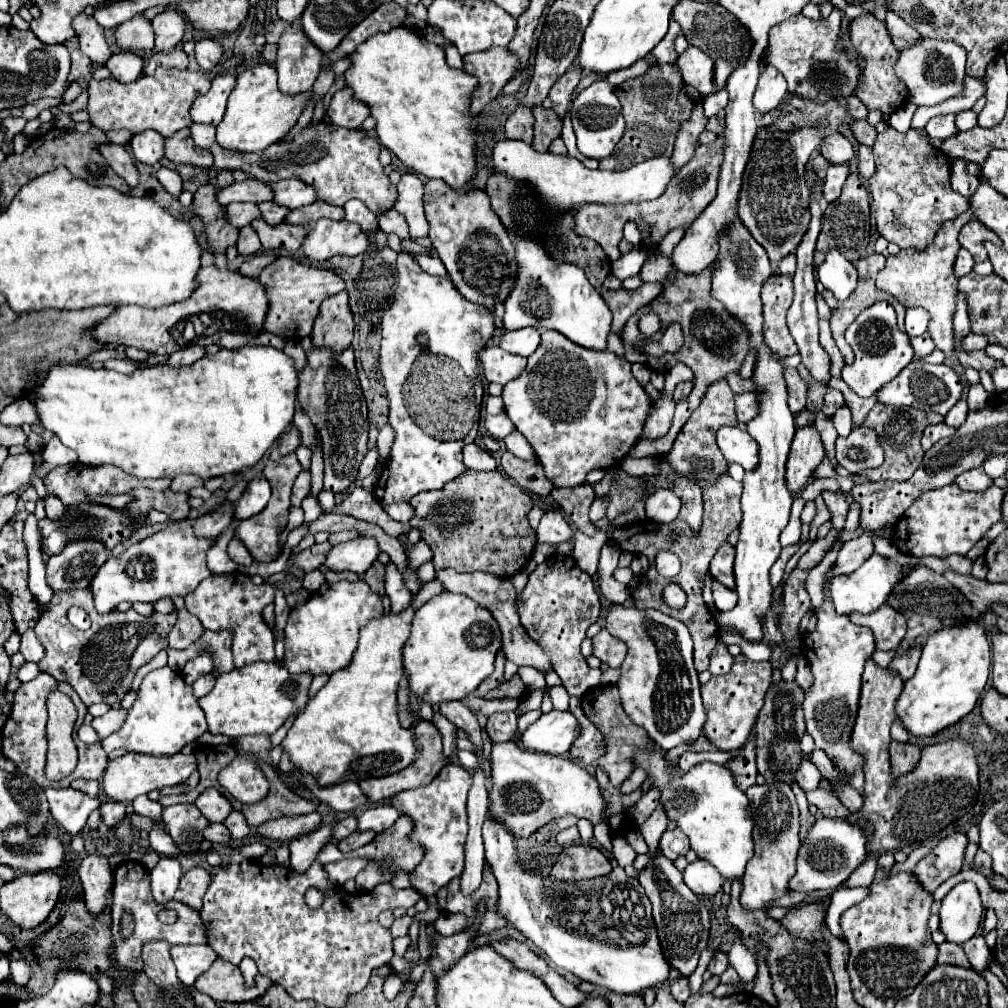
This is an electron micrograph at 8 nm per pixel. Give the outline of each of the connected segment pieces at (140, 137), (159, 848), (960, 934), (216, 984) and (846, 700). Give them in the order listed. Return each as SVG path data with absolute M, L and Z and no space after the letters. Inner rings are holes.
M144 130L130 140L130 152L142 164L154 166L164 156L164 138L156 130Z
M156 828L150 832L150 848L154 852L158 852L160 856L174 856L174 858L180 856L180 848L176 848L176 844L172 844L172 838Z
M960 882L944 896L940 904L940 930L948 942L964 944L976 934L982 912L984 908L978 888L972 882Z
M216 958L214 964L196 980L194 988L216 1002L248 1002L262 996L270 984L272 980L266 976L256 976L256 984L246 990L240 968Z
M826 594L824 602L820 608L816 608L818 624L816 630L810 634L804 634L802 642L802 654L808 658L812 674L814 674L814 684L804 690L804 720L806 720L806 730L814 738L816 748L824 750L836 764L852 774L852 786L862 792L864 776L862 776L862 758L854 750L850 750L848 740L850 740L850 730L856 720L858 712L858 694L860 694L860 682L862 682L862 672L868 662L868 658L874 652L874 636L870 628L856 626L848 620L848 616L840 616L834 612L834 604L830 596Z

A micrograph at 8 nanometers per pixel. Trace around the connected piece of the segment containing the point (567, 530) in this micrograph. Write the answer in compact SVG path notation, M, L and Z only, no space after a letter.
M548 510L538 528L536 528L536 540L538 544L550 544L550 546L558 546L562 542L568 542L572 540L574 536L574 530L572 526L566 522L566 518L556 512L556 510Z

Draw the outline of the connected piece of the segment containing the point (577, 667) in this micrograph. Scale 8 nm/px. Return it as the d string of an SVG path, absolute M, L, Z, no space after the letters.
M550 556L546 562L538 564L528 576L528 584L522 592L524 606L520 608L520 622L528 636L548 654L552 668L562 680L562 686L570 696L580 698L590 688L600 686L600 668L590 668L586 658L580 654L580 642L586 638L590 624L598 620L600 596L594 588L592 578L582 572L572 556Z

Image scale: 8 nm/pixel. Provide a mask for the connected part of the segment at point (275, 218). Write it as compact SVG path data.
M264 202L264 204L260 204L258 208L260 208L260 212L262 212L262 218L264 218L268 224L280 224L280 222L284 220L284 216L290 212L290 210L282 208L282 206L274 204L274 202Z

